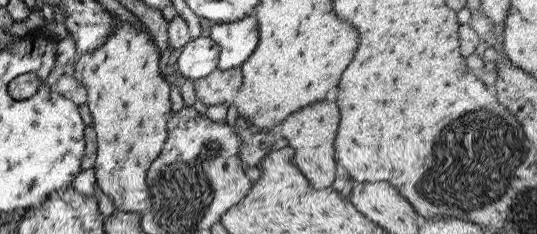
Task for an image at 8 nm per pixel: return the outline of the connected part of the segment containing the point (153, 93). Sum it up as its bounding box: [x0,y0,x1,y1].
[74,17,170,214]

